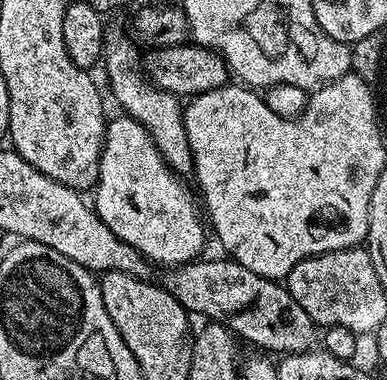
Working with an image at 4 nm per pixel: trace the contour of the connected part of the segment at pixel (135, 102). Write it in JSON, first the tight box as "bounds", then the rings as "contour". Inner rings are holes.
{"bounds":[102,30,194,177],"contour":[[[112,30],[104,36],[102,68],[104,67],[105,73],[108,74],[108,87],[112,90],[117,105],[120,106],[117,108],[144,126],[146,133],[150,133],[158,153],[162,153],[162,157],[168,162],[168,167],[172,171],[181,177],[191,176],[194,171],[192,150],[190,141],[186,137],[184,107],[181,100],[158,89],[148,80],[148,76],[142,70],[141,48],[136,48],[137,44],[129,39],[122,32]]]}

